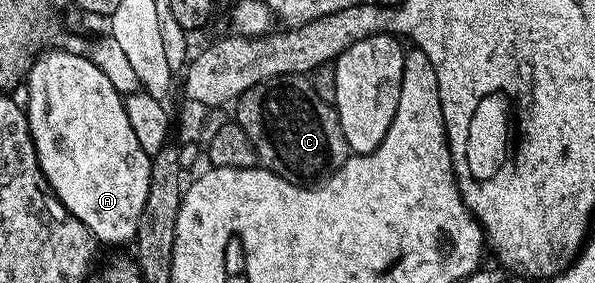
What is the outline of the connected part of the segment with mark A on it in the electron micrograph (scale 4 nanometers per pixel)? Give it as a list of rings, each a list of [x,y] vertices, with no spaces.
[[[67,47],[49,49],[40,52],[31,62],[25,82],[25,112],[41,171],[57,199],[61,199],[66,209],[89,227],[96,242],[130,246],[137,235],[141,207],[145,207],[149,195],[151,157],[141,143],[137,143],[124,98],[113,87],[109,75],[93,64],[90,56],[73,53]]]

